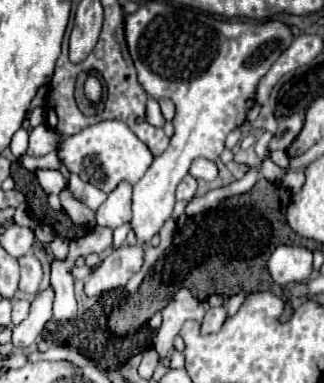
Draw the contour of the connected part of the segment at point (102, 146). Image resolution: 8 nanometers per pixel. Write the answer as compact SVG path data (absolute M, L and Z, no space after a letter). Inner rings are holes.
M105 120L95 126L81 130L61 142L59 158L65 162L69 172L79 174L81 180L87 180L101 188L103 192L113 192L119 182L127 180L131 186L141 180L145 170L149 168L153 154L151 150L131 132L127 124L121 120Z

